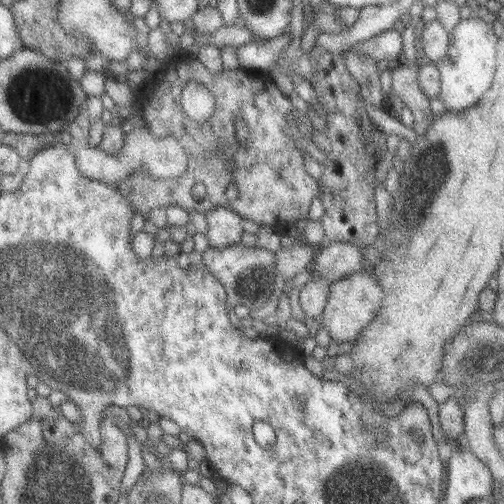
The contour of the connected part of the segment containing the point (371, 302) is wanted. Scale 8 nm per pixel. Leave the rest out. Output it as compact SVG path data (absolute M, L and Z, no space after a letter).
M371 268L352 272L346 277L333 281L328 286L328 295L320 314L320 322L333 342L353 342L376 315L383 293L370 272Z

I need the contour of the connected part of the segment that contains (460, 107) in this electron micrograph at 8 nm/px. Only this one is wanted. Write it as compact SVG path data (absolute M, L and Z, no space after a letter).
M478 16L461 19L456 27L448 33L445 57L435 62L439 75L438 99L447 112L461 112L473 107L489 88L496 66L496 42L491 25Z

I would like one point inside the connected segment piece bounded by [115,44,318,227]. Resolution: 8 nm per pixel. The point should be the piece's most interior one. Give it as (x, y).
(267, 170)

